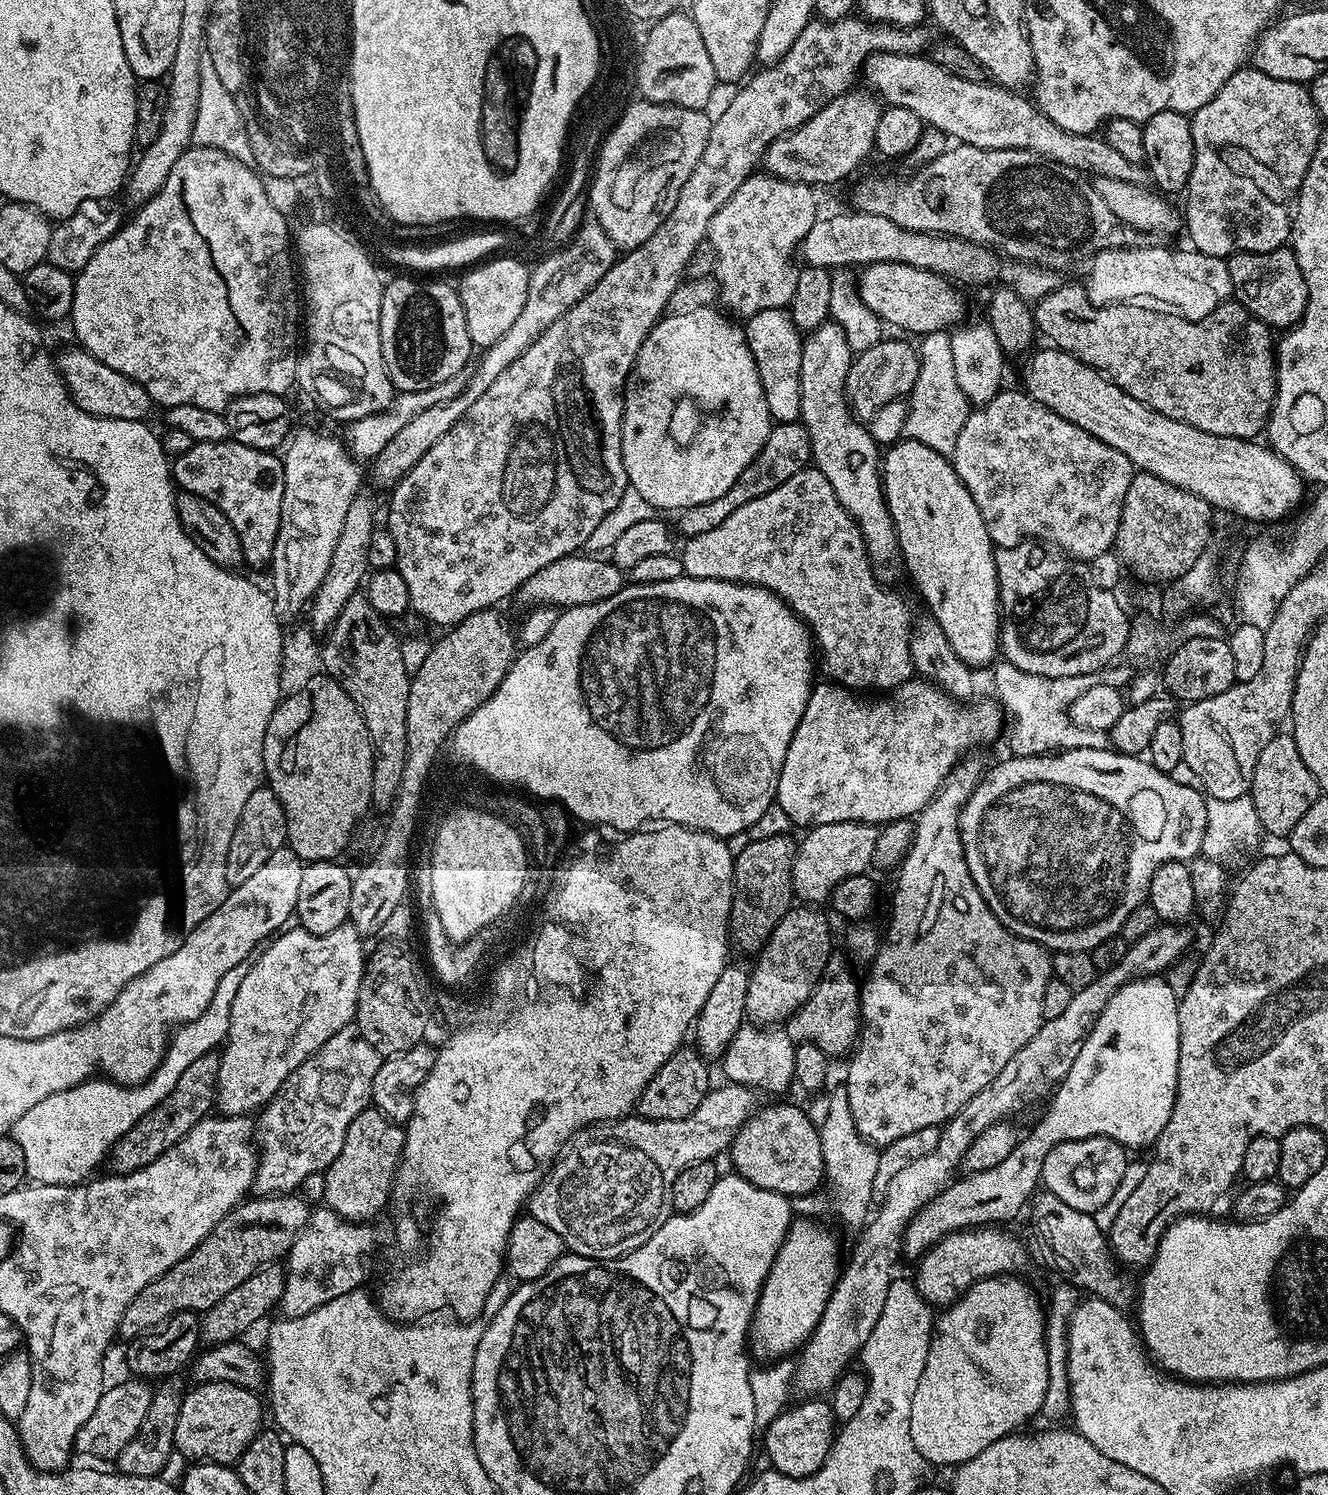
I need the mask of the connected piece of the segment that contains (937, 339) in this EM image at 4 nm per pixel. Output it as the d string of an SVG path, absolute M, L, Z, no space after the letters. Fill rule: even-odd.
M947 331L928 332L919 337L920 369L916 384L910 393L908 417L904 427L904 436L907 439L922 442L922 446L930 446L930 450L938 450L938 454L949 458L954 454L958 434L962 426L966 426L970 411L966 394L962 392L962 386L958 386L958 377L954 374L951 341L952 337Z

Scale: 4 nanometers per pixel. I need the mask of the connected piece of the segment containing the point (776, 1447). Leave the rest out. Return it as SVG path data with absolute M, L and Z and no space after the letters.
M808 1398L805 1404L793 1403L785 1407L783 1412L771 1417L767 1421L768 1429L764 1432L764 1452L775 1471L786 1474L790 1478L806 1478L814 1474L824 1465L828 1457L828 1451L832 1449L833 1439L838 1431L838 1421L832 1413L832 1405L824 1398Z

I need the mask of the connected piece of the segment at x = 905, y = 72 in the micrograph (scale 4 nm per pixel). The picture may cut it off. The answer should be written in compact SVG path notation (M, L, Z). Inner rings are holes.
M876 52L862 69L862 80L885 105L902 110L914 110L930 128L942 130L953 141L990 150L1026 150L1047 160L1070 166L1089 177L1118 178L1122 182L1144 184L1143 164L1122 158L1103 135L1074 134L1054 126L1031 99L1019 91L1002 88L995 82L962 82L947 70L942 70L927 55L911 56L905 52Z

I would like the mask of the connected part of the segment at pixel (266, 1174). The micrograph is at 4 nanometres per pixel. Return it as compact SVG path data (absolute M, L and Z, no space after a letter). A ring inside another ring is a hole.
M349 1026L338 1030L326 1046L322 1046L298 1070L282 1082L275 1096L264 1105L254 1128L254 1140L258 1145L258 1163L256 1166L255 1191L260 1194L292 1194L297 1191L309 1174L324 1172L338 1158L338 1150L346 1142L346 1130L350 1130L350 1122L358 1118L363 1108L369 1107L374 1086L374 1074L378 1074L381 1062L380 1053L362 1038L359 1028Z

